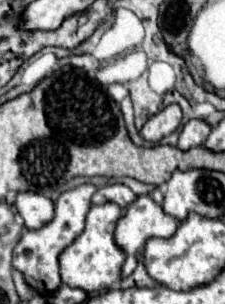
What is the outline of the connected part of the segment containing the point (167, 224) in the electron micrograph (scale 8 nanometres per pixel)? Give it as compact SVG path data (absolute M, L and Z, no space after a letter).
M140 194L132 204L126 206L124 216L116 224L116 242L126 250L126 262L122 266L122 278L128 278L136 268L136 254L148 238L168 238L176 230L176 220L168 216L150 194Z

